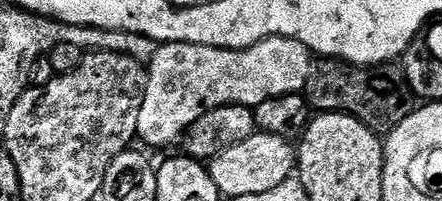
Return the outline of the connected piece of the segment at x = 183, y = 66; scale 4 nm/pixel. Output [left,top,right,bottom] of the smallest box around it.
[136,36,314,148]

